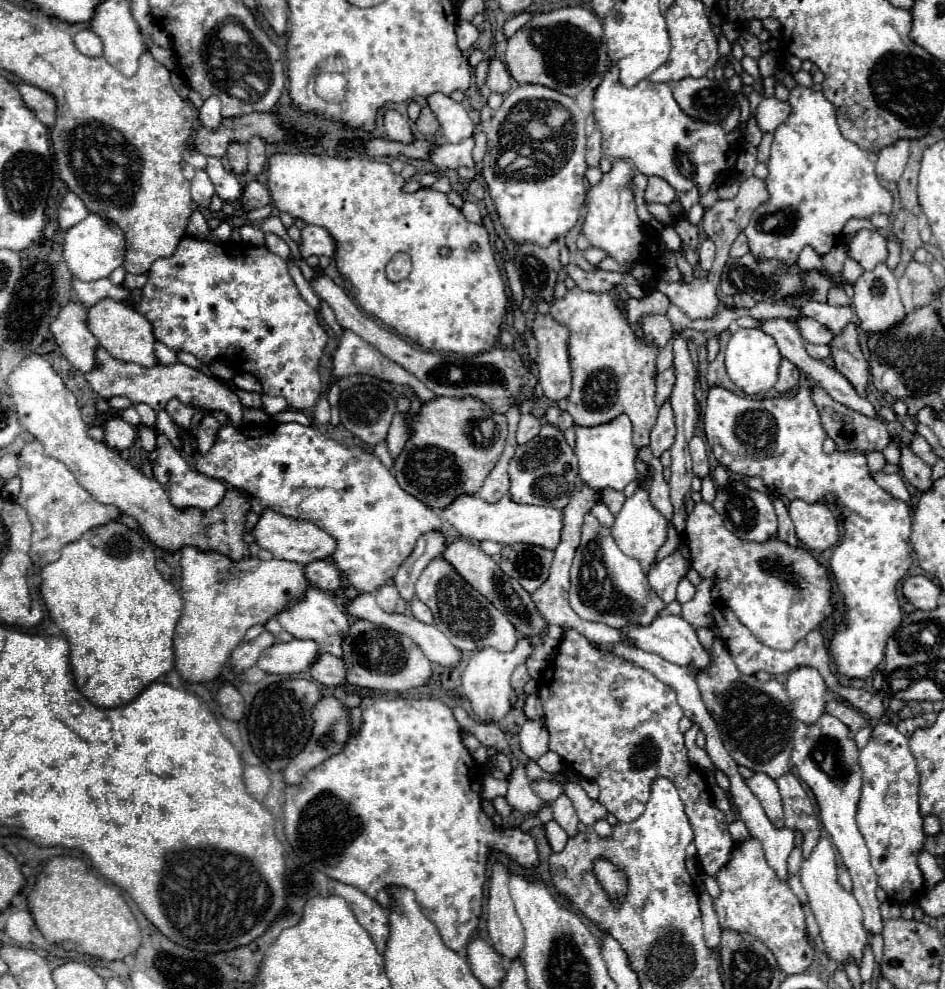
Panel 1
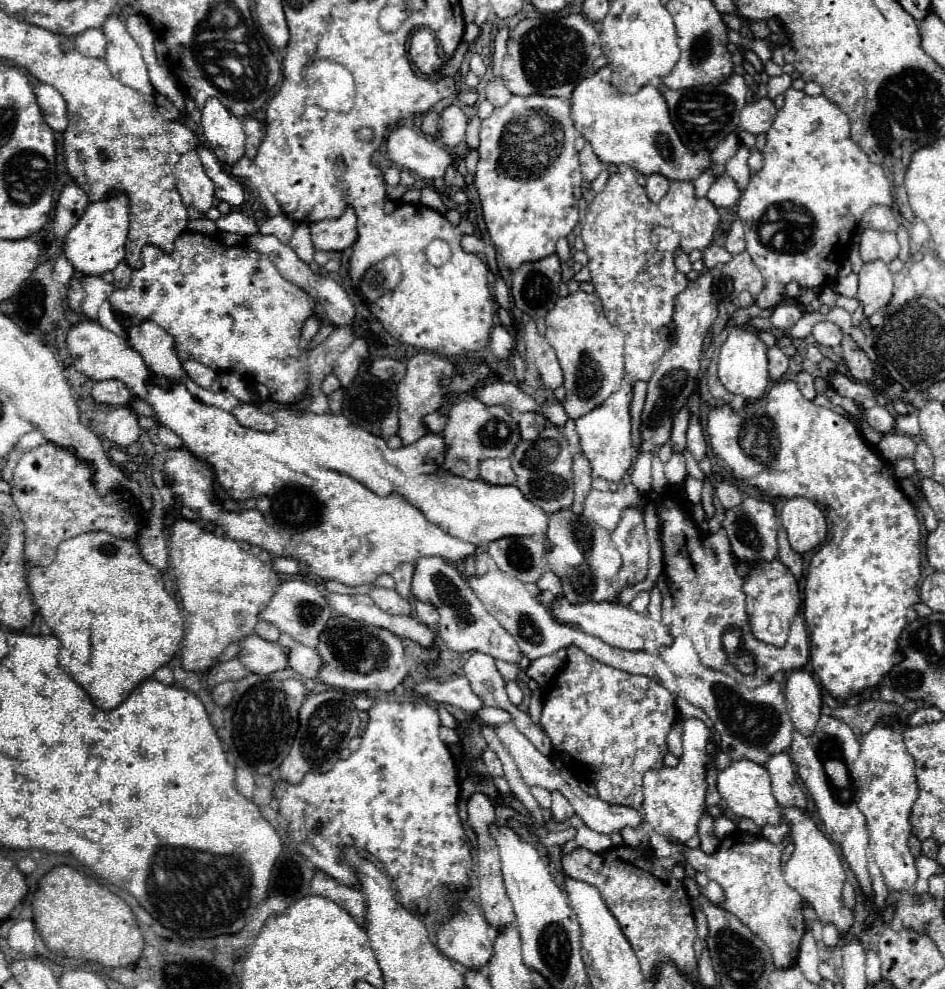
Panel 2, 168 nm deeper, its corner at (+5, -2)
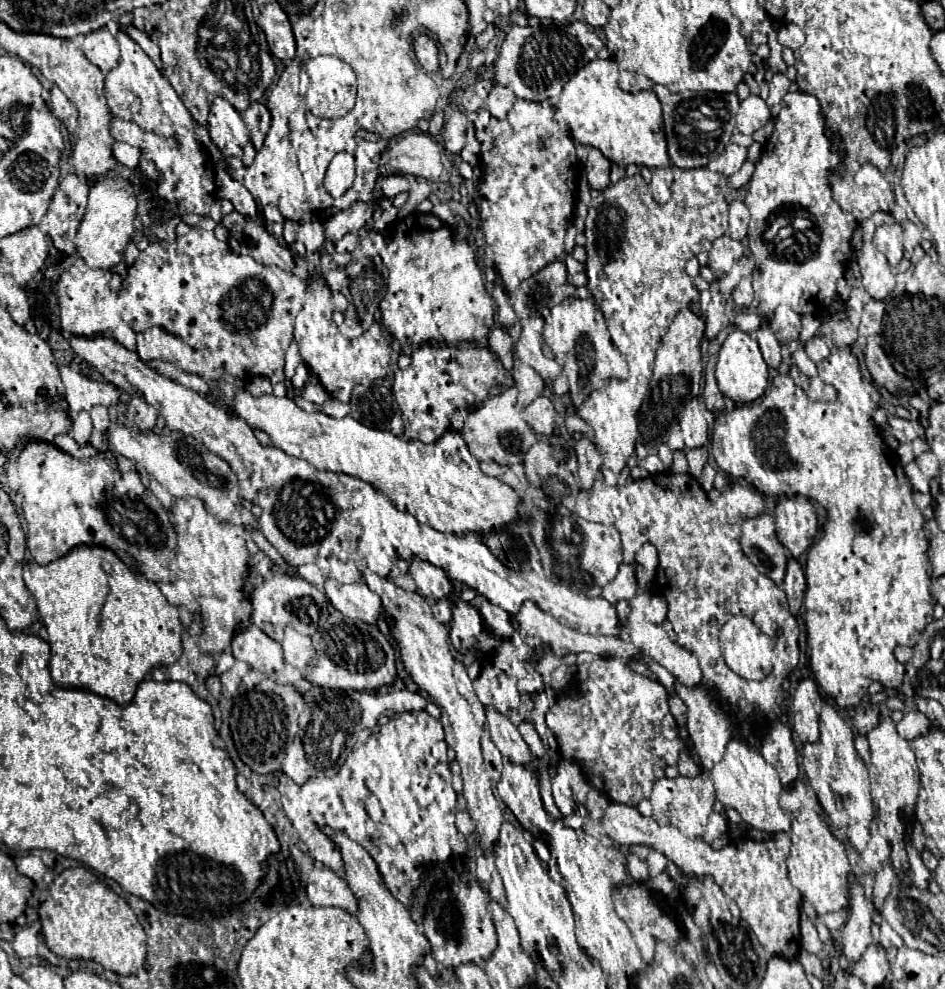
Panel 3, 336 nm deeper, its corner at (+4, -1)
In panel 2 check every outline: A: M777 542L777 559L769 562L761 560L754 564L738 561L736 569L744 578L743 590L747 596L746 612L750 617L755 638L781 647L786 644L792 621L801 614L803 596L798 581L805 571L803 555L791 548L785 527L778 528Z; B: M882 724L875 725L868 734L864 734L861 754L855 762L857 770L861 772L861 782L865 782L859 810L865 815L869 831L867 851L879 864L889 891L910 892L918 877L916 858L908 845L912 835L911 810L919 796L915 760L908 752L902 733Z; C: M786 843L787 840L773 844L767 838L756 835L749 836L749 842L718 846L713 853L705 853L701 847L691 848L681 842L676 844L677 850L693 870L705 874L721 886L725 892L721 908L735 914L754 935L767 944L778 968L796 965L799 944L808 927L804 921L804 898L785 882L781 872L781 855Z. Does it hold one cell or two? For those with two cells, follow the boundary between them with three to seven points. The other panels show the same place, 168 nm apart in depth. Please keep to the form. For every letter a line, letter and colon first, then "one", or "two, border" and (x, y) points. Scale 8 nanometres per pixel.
A: two, border (777, 559), (788, 570), (798, 580)
B: one
C: one

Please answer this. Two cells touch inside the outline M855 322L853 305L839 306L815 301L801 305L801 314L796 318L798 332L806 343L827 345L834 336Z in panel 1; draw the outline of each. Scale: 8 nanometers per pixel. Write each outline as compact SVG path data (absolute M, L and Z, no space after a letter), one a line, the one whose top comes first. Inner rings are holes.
M806 301L801 305L799 317L814 318L834 334L839 336L844 328L855 322L853 305L839 306L815 301Z
M796 318L798 332L806 343L827 345L834 338L834 334L814 318Z

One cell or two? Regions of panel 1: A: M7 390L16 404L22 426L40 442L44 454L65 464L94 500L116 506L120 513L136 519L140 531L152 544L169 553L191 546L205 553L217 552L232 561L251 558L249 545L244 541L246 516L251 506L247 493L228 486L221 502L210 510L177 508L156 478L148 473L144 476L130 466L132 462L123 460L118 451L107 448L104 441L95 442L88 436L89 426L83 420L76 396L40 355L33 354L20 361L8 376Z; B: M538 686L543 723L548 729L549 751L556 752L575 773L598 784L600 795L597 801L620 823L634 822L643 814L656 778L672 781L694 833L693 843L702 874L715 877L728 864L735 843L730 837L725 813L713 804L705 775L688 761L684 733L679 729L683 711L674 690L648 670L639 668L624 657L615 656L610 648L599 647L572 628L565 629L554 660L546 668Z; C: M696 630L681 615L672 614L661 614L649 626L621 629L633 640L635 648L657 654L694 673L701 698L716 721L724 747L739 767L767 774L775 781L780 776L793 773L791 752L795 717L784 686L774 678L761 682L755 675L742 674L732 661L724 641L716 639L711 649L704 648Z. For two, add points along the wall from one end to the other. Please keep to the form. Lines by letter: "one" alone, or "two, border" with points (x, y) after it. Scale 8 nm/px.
A: one
B: one
C: two, border (711, 648), (711, 663), (694, 675)

